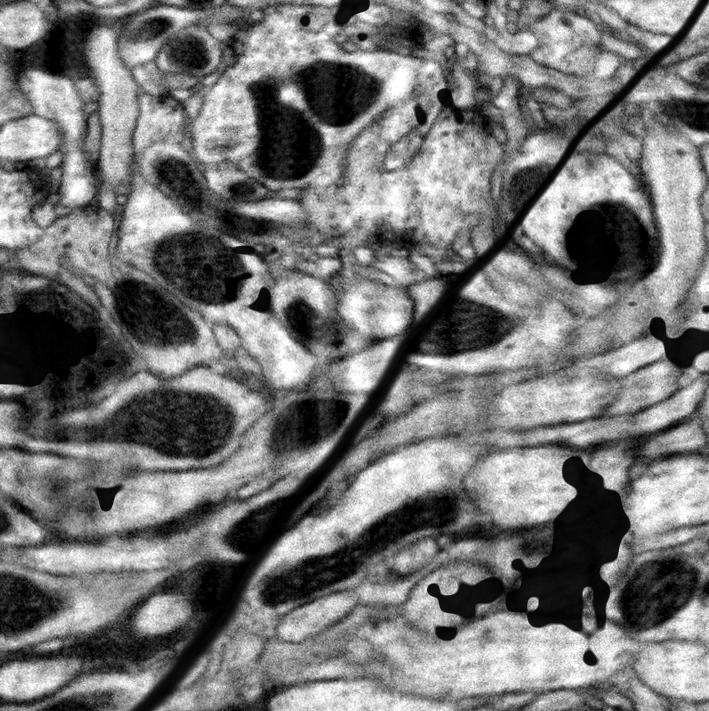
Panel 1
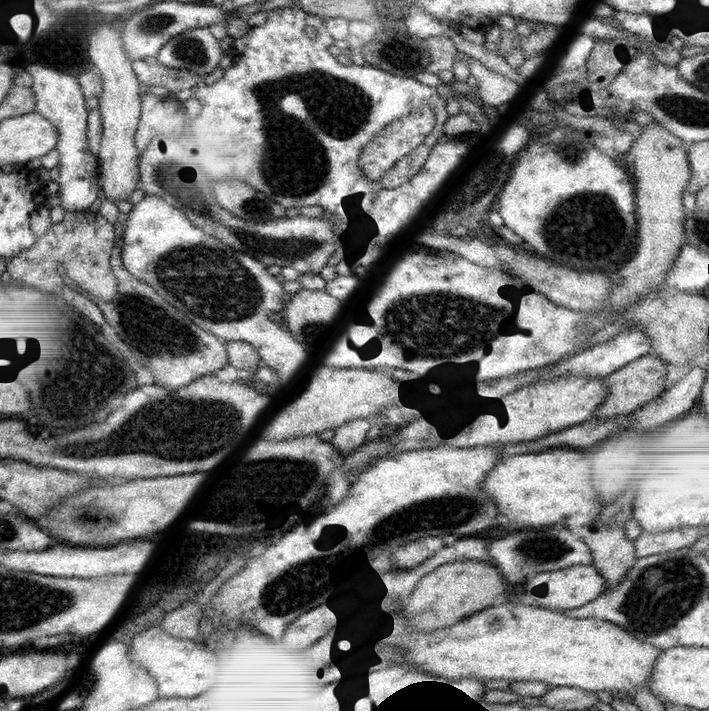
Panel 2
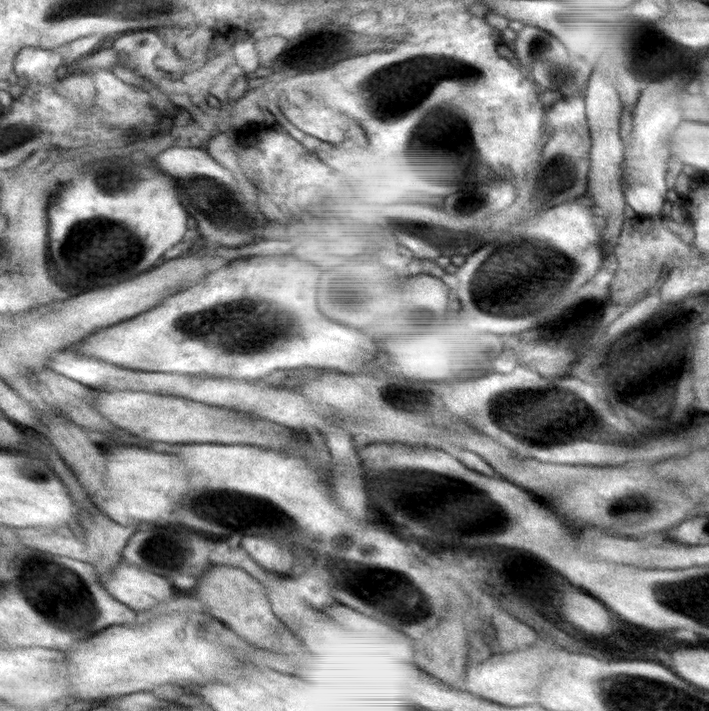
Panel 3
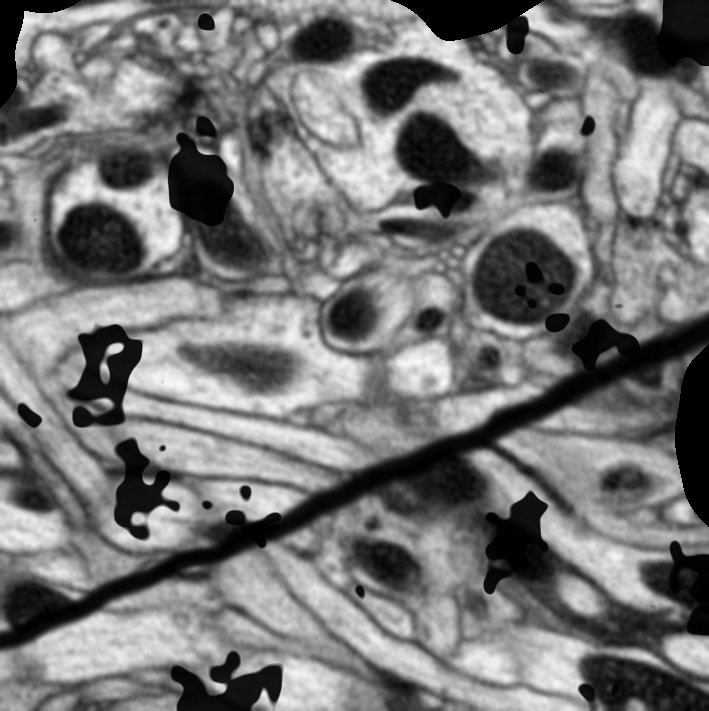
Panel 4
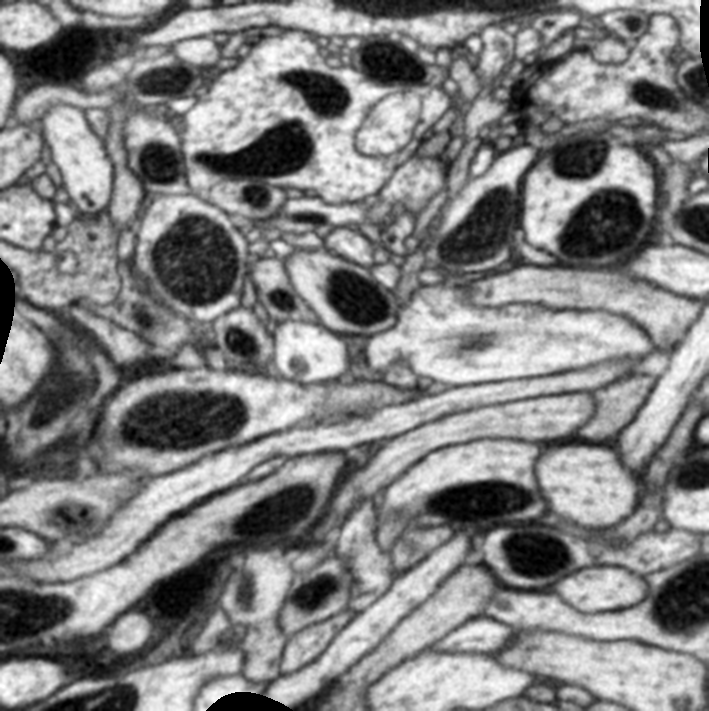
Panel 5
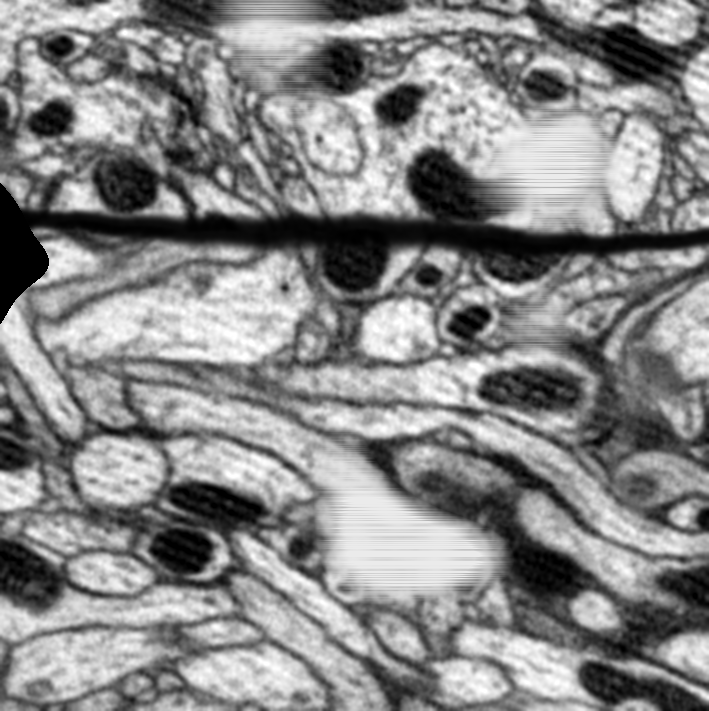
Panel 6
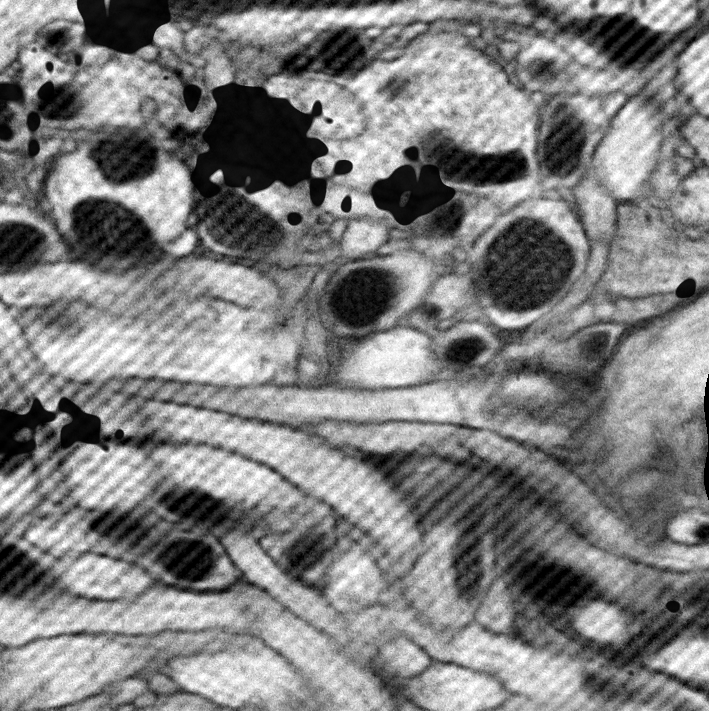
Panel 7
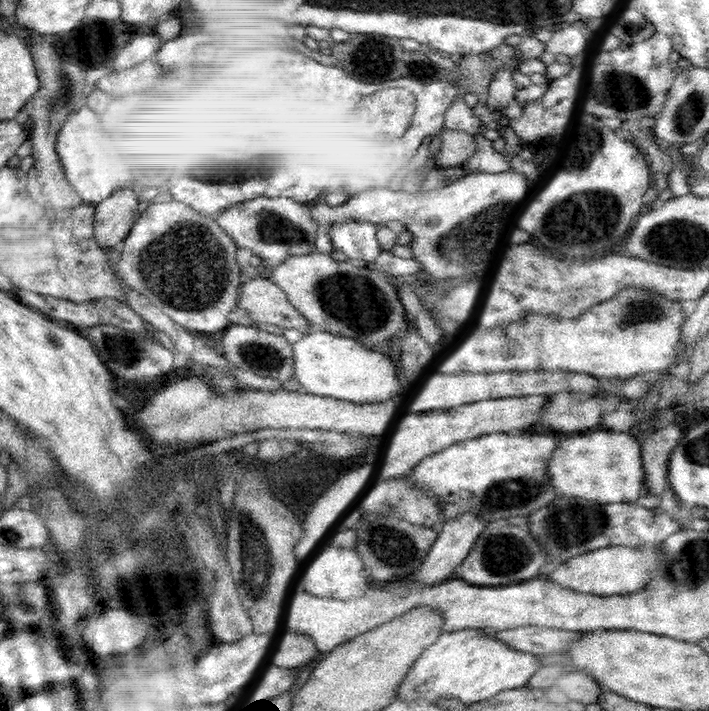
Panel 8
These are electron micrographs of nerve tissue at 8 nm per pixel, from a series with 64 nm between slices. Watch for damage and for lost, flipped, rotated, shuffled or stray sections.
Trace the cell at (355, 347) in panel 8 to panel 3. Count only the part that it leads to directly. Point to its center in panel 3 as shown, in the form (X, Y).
(506, 288)

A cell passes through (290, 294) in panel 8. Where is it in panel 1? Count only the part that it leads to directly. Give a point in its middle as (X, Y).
(376, 311)

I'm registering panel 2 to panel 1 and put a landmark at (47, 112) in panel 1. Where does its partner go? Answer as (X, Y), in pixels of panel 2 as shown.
(47, 109)

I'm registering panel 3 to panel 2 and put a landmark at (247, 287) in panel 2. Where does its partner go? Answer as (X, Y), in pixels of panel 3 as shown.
(482, 281)

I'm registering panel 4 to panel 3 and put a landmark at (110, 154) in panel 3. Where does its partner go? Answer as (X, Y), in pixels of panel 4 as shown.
(121, 143)

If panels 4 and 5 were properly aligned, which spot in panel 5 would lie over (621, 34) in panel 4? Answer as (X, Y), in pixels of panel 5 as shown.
(90, 43)

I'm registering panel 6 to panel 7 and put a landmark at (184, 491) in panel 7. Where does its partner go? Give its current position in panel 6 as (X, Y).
(184, 481)

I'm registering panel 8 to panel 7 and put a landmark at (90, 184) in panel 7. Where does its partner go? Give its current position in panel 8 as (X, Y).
(601, 175)

